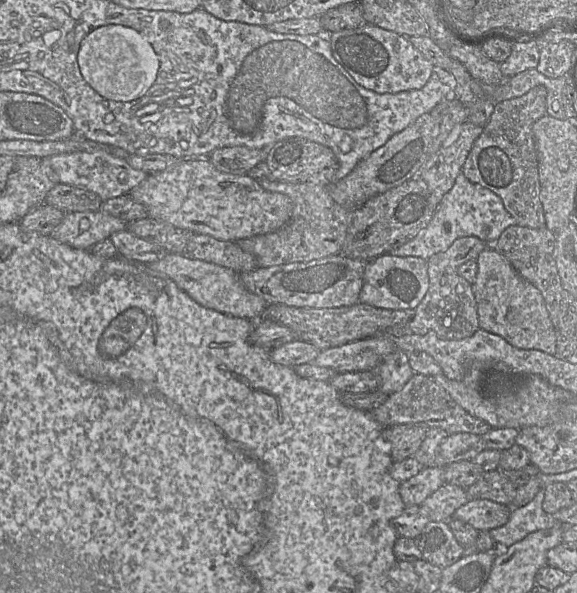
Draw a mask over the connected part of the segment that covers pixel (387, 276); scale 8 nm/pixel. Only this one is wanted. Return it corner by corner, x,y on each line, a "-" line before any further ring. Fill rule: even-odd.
383,254
368,261
364,270
359,302
377,308
414,311
429,288
427,261
414,256

